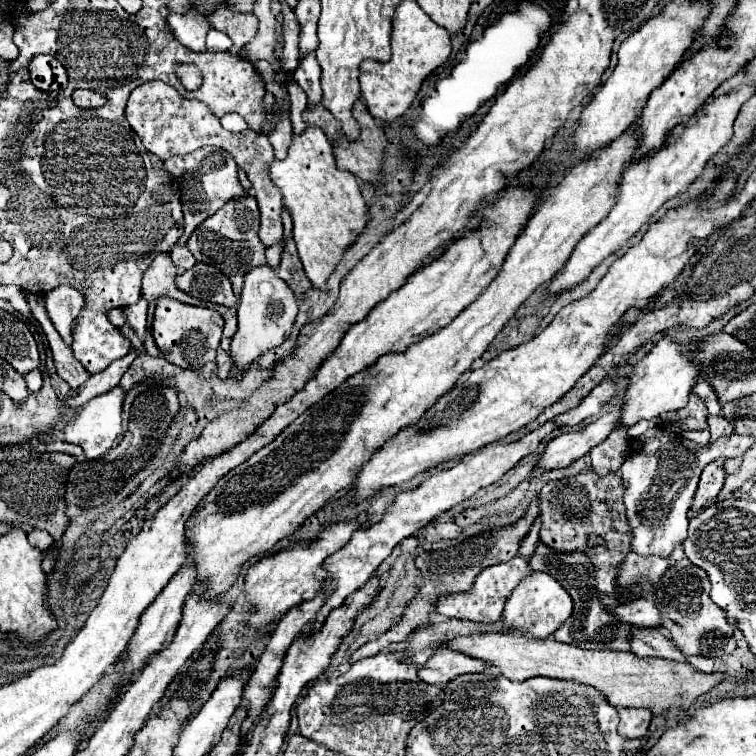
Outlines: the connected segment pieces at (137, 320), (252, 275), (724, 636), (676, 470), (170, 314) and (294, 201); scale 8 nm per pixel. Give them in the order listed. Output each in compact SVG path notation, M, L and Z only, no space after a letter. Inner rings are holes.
M141 297L135 305L129 305L129 307L125 307L123 311L125 311L125 317L127 317L127 323L135 329L135 333L143 339L143 335L145 335L145 317L147 317L147 299L145 297Z
M269 265L255 267L245 275L243 293L237 305L237 317L237 333L231 339L231 359L235 365L235 371L231 371L231 375L235 379L241 379L243 371L253 361L257 361L263 353L279 347L291 335L291 327L297 317L297 299L289 285L279 279Z
M679 559L679 561L671 561L667 571L663 573L663 577L659 579L659 583L655 585L655 605L661 613L661 627L669 631L669 639L679 647L679 651L683 655L709 655L709 657L721 657L727 655L731 651L735 651L737 641L733 635L733 627L727 623L727 617L723 613L721 607L717 607L711 597L709 597L709 577L703 569L699 569L697 565L693 565L689 559Z
M741 435L723 437L715 441L713 447L697 445L689 439L679 439L671 445L663 445L663 449L653 455L631 453L621 467L625 485L623 503L627 509L627 521L631 523L631 551L645 557L669 557L675 547L687 539L687 511L691 507L703 467L715 459L743 455L753 443L753 437Z
M161 297L157 301L153 329L151 329L155 345L169 363L181 369L201 369L205 363L215 361L217 347L221 341L221 331L223 331L223 317L215 309L193 307L167 297Z
M307 127L303 135L291 141L287 159L273 161L271 179L281 189L283 203L291 211L293 239L307 277L317 289L327 291L327 279L369 223L369 211L361 197L359 183L355 175L337 169L333 145L325 133L315 127Z

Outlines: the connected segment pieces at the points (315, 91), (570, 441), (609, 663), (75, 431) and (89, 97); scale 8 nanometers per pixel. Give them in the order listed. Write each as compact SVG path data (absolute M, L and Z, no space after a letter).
M309 53L305 59L299 61L297 71L293 73L293 81L307 93L307 105L315 107L321 101L321 83L319 83L319 63L315 53Z
M621 403L613 405L609 413L605 413L603 417L599 417L595 423L587 425L579 433L577 431L573 431L573 433L561 433L555 439L551 439L547 443L541 459L533 467L531 477L541 475L545 471L569 467L579 457L585 457L591 447L603 443L607 439L607 435L617 427L619 413L621 413Z
M483 633L469 637L455 637L447 647L453 651L483 659L493 665L495 671L505 675L511 681L525 681L529 677L553 677L553 679L571 679L599 689L613 707L645 707L653 715L665 715L673 705L681 711L687 711L689 705L715 685L719 685L725 675L709 673L703 675L695 671L689 663L677 663L667 659L637 657L631 651L587 651L559 643L553 637L535 639L515 633Z
M113 387L111 391L91 399L85 407L81 407L81 413L77 419L65 425L65 441L83 447L87 459L97 459L103 453L107 453L113 447L113 443L117 441L117 437L121 437L121 433L123 433L123 429L121 429L123 397L125 397L125 391L121 387Z
M75 91L75 105L83 107L83 109L91 109L91 107L101 107L103 105L103 95L97 95L95 91Z

